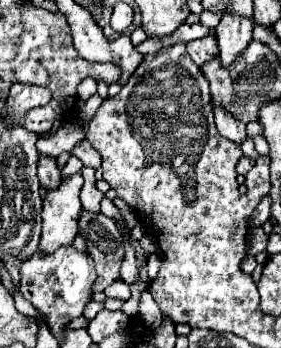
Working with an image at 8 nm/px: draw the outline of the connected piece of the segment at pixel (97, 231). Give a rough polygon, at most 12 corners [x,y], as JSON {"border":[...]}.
{"border":[[81,211],[79,233],[95,261],[93,293],[119,277],[121,233],[113,219]]}

